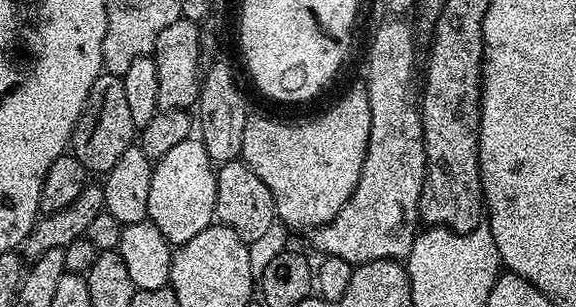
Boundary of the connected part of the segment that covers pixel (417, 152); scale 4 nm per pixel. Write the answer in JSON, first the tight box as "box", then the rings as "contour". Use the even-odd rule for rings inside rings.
{"box":[312,20,427,264],"contour":[[[405,20],[389,21],[393,22],[383,23],[374,32],[373,43],[369,46],[369,71],[365,74],[363,89],[371,104],[371,136],[367,144],[367,156],[363,160],[361,179],[347,204],[343,204],[334,218],[312,235],[313,242],[322,250],[322,255],[334,254],[354,264],[369,262],[372,258],[408,259],[413,239],[419,233],[419,200],[423,192],[427,156],[419,105],[417,38],[413,35],[412,28],[401,22]]]}

